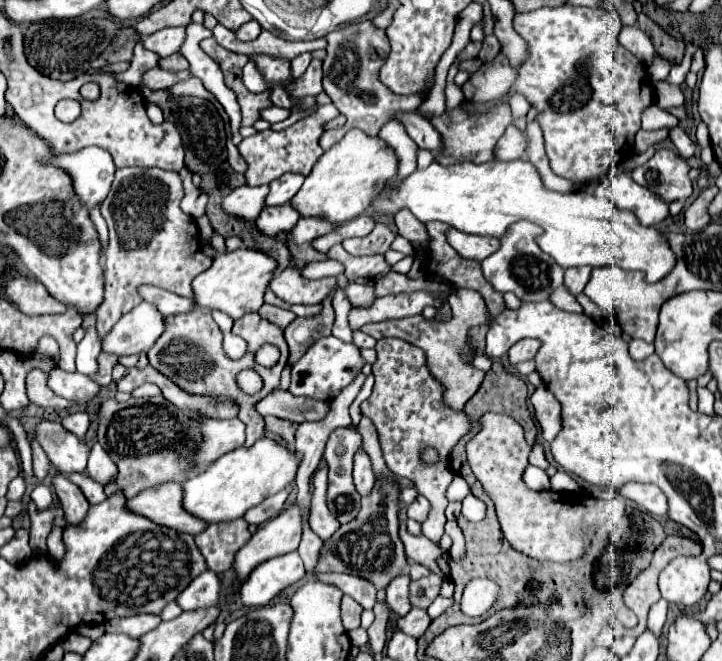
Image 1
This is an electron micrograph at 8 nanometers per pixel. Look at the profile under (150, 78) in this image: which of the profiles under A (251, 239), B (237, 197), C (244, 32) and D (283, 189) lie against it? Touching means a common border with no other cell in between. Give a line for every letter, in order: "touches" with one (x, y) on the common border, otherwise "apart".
A: touches (153, 89)
B: apart
C: apart
D: apart

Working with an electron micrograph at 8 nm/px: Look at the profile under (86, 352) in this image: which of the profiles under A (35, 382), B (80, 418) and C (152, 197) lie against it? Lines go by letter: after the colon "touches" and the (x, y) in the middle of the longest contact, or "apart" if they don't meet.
A: apart
B: apart
C: touches (95, 330)

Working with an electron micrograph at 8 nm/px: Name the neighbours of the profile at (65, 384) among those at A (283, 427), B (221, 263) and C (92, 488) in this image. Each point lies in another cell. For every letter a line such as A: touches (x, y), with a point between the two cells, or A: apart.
A: apart
B: apart
C: apart

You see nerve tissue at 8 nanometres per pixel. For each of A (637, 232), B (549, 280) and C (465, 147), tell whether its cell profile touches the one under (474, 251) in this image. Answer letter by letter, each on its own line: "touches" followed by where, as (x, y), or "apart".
A: touches (475, 234)
B: touches (493, 252)
C: apart

